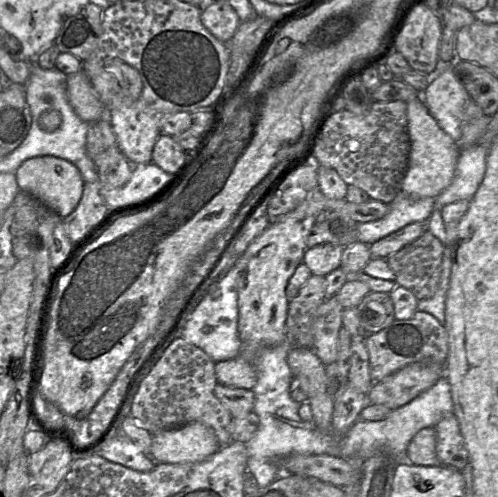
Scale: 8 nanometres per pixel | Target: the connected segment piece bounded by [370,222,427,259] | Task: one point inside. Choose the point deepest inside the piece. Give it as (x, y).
(383, 248)

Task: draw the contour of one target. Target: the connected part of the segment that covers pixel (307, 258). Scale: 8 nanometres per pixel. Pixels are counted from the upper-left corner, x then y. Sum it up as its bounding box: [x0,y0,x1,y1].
[302,243,343,277]

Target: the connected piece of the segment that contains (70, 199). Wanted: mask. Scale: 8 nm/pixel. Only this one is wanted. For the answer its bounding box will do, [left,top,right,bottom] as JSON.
[14,156,84,219]

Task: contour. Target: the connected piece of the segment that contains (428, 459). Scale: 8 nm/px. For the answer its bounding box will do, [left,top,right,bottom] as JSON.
[406,428,443,466]

